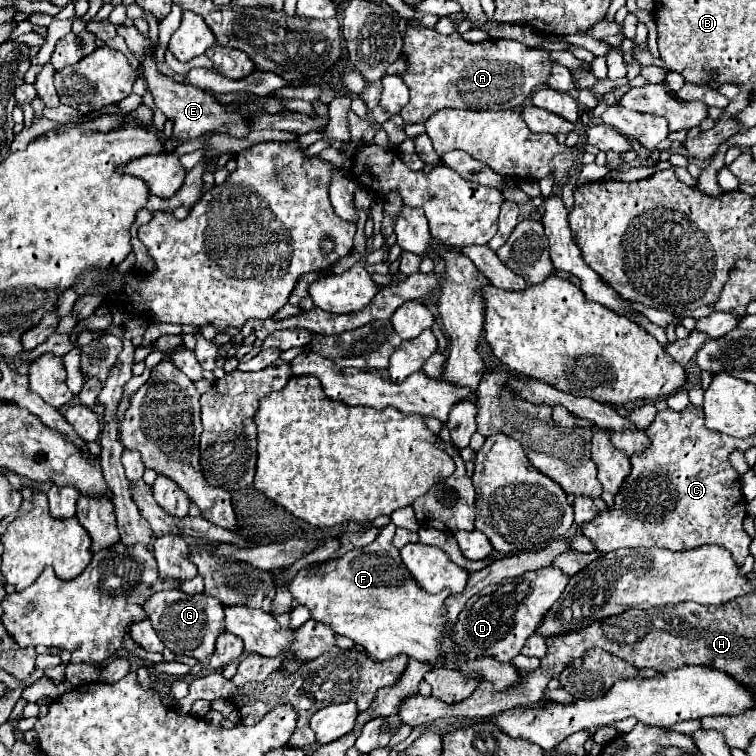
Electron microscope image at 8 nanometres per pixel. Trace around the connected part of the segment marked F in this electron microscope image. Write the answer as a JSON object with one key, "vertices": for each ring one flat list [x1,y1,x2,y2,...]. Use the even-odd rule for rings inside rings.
{"vertices":[[389,523,387,527,381,529,381,535,371,545,353,549,337,561,321,563,319,567,301,569,295,575,295,579,289,583,289,591,293,593,293,597,297,599,299,605,305,605,311,611,311,617,315,621,323,621,329,627,333,627,333,631,337,635,349,637,357,645,363,645,367,649,367,653,379,661,391,659,399,653,405,653,413,659,419,659,425,663,439,663,437,657,439,657,439,645,441,645,441,651,443,651,441,663,445,663,445,657,453,651,453,631,449,631,449,635,445,635,441,639,439,639,439,635,445,633,443,603,451,591,441,591,437,595,429,595,415,583,415,579,409,575,407,567,403,565,399,551,391,545,395,529,397,527,393,523]]}

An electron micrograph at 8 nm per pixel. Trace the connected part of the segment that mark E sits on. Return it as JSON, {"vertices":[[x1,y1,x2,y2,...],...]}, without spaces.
{"vertices":[[145,57,141,61,141,69,143,69,143,75,145,75,145,81,147,81,147,87,155,99,155,105,165,113,167,119,171,119,175,123,175,129,173,129,173,137,175,141,183,143,183,141,191,141,191,139,197,139,199,135,203,133,227,133,235,139,245,139,249,135,249,121,239,115,239,113,229,113,221,103,217,103,209,93,201,91,199,87,195,85,187,85,187,83,175,83,173,79,169,77,163,77,153,59,151,57]]}

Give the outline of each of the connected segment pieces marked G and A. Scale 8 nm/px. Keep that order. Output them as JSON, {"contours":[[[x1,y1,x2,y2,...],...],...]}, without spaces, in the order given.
{"contours":[[[181,589,159,591,143,607,149,613,149,621,157,631,157,637,171,653,189,655,199,659,205,667,209,665,209,657,213,655,215,641,225,631,225,615,223,615,225,607,215,597,209,597,205,593,187,595]],[[423,25,405,27,401,51,401,57,407,59,407,71,401,73,401,79,411,89,411,101,401,111,405,123,425,123,439,109,515,109,535,87,545,85,553,65,547,51,511,39,467,43,457,31,441,35]]]}

